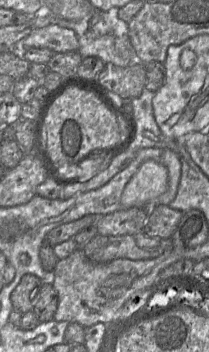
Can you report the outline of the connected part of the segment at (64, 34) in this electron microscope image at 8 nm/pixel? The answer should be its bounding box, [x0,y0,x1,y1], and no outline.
[22,22,79,53]

